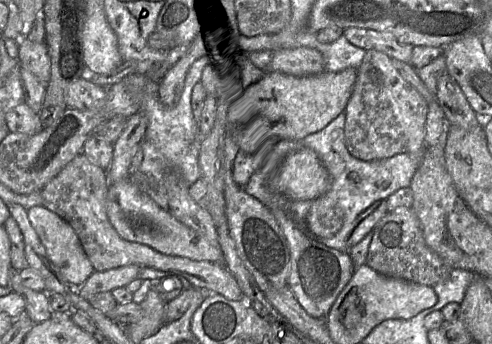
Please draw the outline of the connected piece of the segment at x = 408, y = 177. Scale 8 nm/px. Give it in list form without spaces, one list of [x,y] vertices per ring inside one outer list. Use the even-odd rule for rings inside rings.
[[[345,110],[322,130],[303,138],[302,146],[312,149],[328,170],[332,185],[324,194],[336,202],[344,211],[342,228],[331,238],[321,240],[328,247],[349,252],[355,270],[366,264],[370,237],[363,238],[349,249],[348,239],[354,229],[357,217],[373,203],[386,200],[391,194],[402,188],[409,188],[420,160],[408,154],[398,154],[388,159],[362,161],[353,157],[345,145]]]

